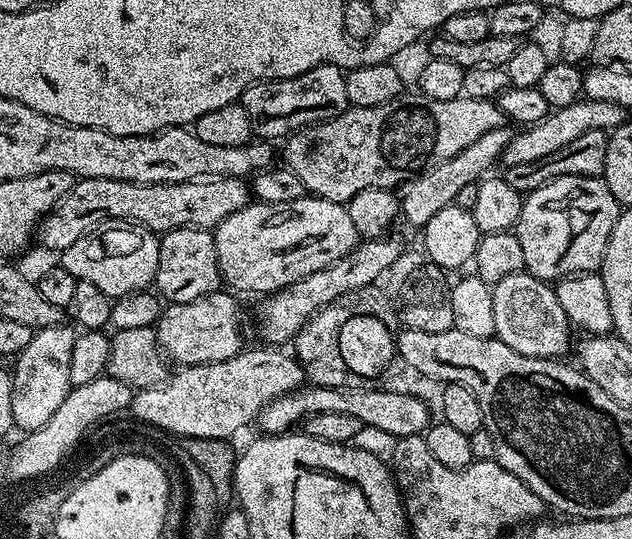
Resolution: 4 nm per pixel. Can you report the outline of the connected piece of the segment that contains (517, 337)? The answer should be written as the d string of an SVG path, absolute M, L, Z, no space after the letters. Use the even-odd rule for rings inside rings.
M524 270L517 274L509 274L509 278L501 278L491 288L493 298L493 326L495 336L505 342L505 346L513 346L517 354L525 354L542 360L563 358L567 351L572 351L570 344L573 325L561 310L561 302L557 302L554 287L546 280L539 280Z

